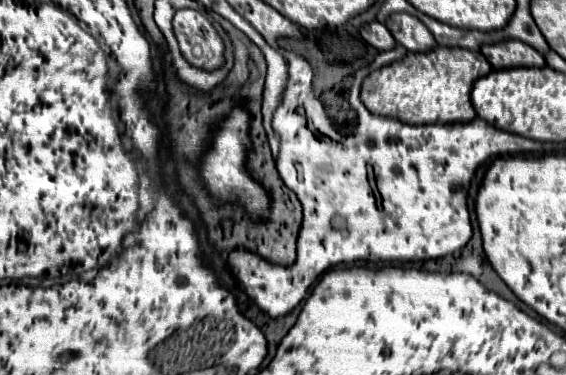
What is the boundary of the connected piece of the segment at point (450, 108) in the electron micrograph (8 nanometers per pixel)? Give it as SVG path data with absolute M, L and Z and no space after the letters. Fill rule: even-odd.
M438 45L426 53L408 53L404 59L372 71L364 79L360 99L368 111L394 117L408 125L472 121L476 117L470 101L472 85L490 71L492 65L480 51Z

